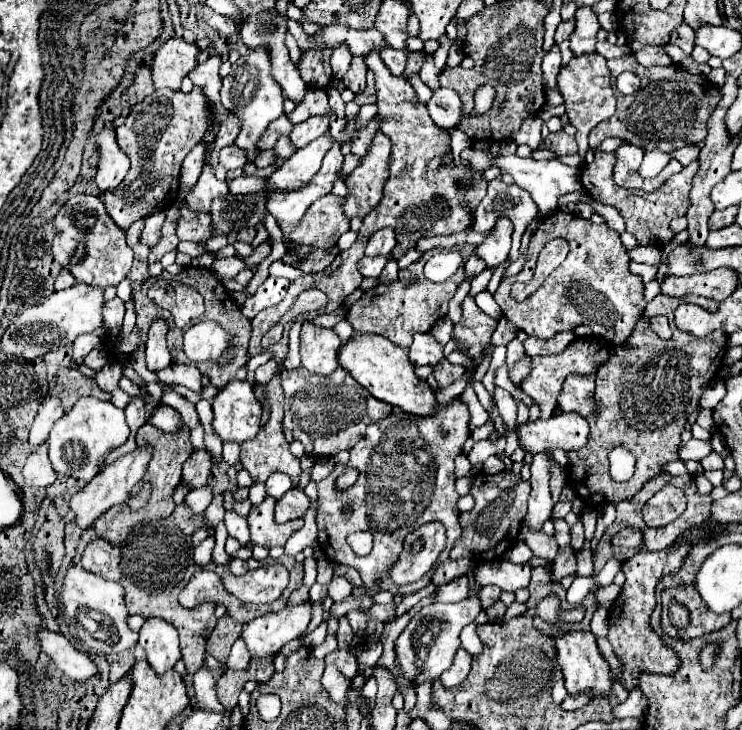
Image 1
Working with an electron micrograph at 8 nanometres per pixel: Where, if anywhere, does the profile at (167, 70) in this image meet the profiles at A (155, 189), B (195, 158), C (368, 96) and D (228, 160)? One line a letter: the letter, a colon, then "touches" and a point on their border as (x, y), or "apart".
A: touches (167, 88)
B: apart
C: apart
D: apart

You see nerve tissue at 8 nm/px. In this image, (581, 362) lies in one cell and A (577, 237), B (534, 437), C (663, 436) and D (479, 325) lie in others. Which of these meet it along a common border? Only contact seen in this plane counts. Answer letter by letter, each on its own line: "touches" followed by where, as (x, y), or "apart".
A: touches (604, 338)
B: touches (547, 418)
C: touches (606, 359)
D: apart

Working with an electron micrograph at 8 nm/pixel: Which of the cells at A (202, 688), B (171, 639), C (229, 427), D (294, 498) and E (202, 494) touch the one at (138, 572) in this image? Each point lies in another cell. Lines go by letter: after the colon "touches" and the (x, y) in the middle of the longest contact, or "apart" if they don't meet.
A: touches (194, 673)
B: touches (173, 627)
C: apart
D: apart
E: touches (191, 510)

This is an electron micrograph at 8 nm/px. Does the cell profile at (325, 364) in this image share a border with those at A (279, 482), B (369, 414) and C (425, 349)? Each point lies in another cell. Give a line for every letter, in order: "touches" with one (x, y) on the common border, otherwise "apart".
A: apart
B: touches (318, 374)
C: apart

